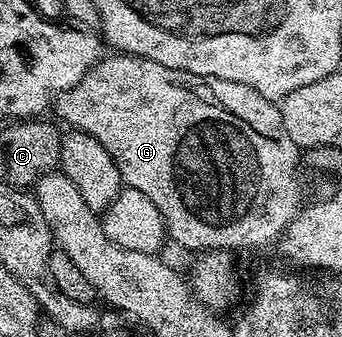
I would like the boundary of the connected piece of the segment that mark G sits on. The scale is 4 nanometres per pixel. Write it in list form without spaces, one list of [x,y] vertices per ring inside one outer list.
[[[105,55],[89,69],[82,77],[82,81],[79,82],[71,90],[67,90],[62,94],[55,102],[55,112],[62,117],[63,120],[69,124],[78,133],[86,133],[91,135],[95,139],[99,139],[99,143],[103,143],[103,147],[107,147],[107,155],[111,155],[111,159],[115,159],[115,167],[119,167],[119,175],[121,176],[122,182],[128,188],[134,189],[135,191],[143,191],[143,195],[147,195],[147,199],[151,199],[151,203],[155,203],[155,207],[159,207],[159,215],[163,215],[165,220],[165,232],[168,240],[174,245],[181,246],[186,251],[234,251],[233,249],[257,249],[260,245],[269,245],[278,240],[281,234],[284,233],[286,227],[296,219],[298,213],[303,208],[303,200],[301,201],[301,189],[297,186],[297,165],[299,169],[299,150],[295,143],[291,143],[291,135],[287,135],[287,127],[283,127],[283,119],[281,118],[281,110],[274,102],[263,99],[263,95],[259,95],[259,91],[255,91],[251,87],[247,87],[243,83],[235,83],[234,81],[224,81],[223,79],[215,79],[214,77],[204,77],[203,75],[191,75],[187,71],[182,69],[172,69],[171,67],[163,67],[163,63],[155,63],[151,59],[146,57],[135,57],[132,55],[113,55],[117,57],[110,57]]]

